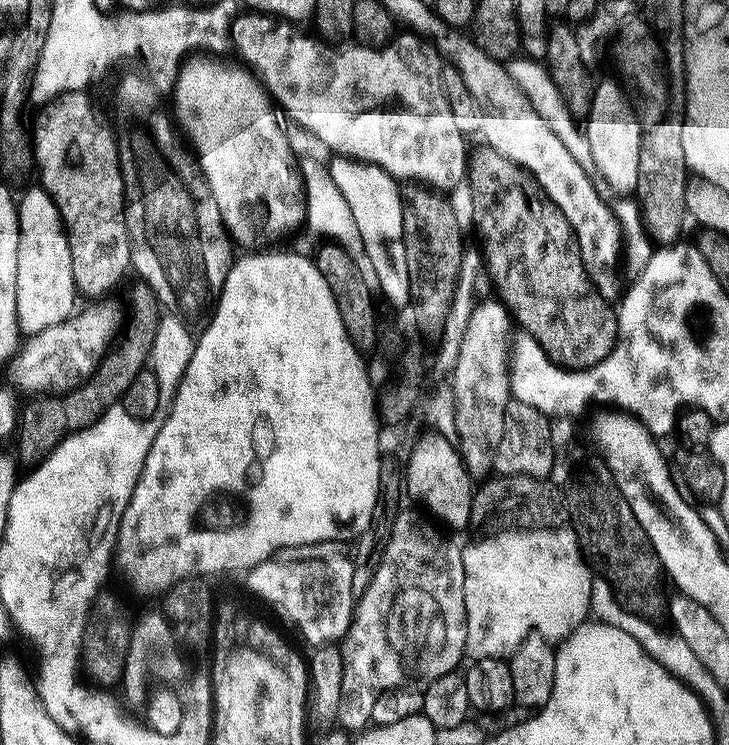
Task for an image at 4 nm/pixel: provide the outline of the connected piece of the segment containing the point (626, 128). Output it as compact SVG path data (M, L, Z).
M615 79L613 80L602 81L592 92L586 139L593 154L599 179L602 178L608 183L610 191L617 192L620 196L631 197L638 186L638 154L642 139L642 124L625 89Z

